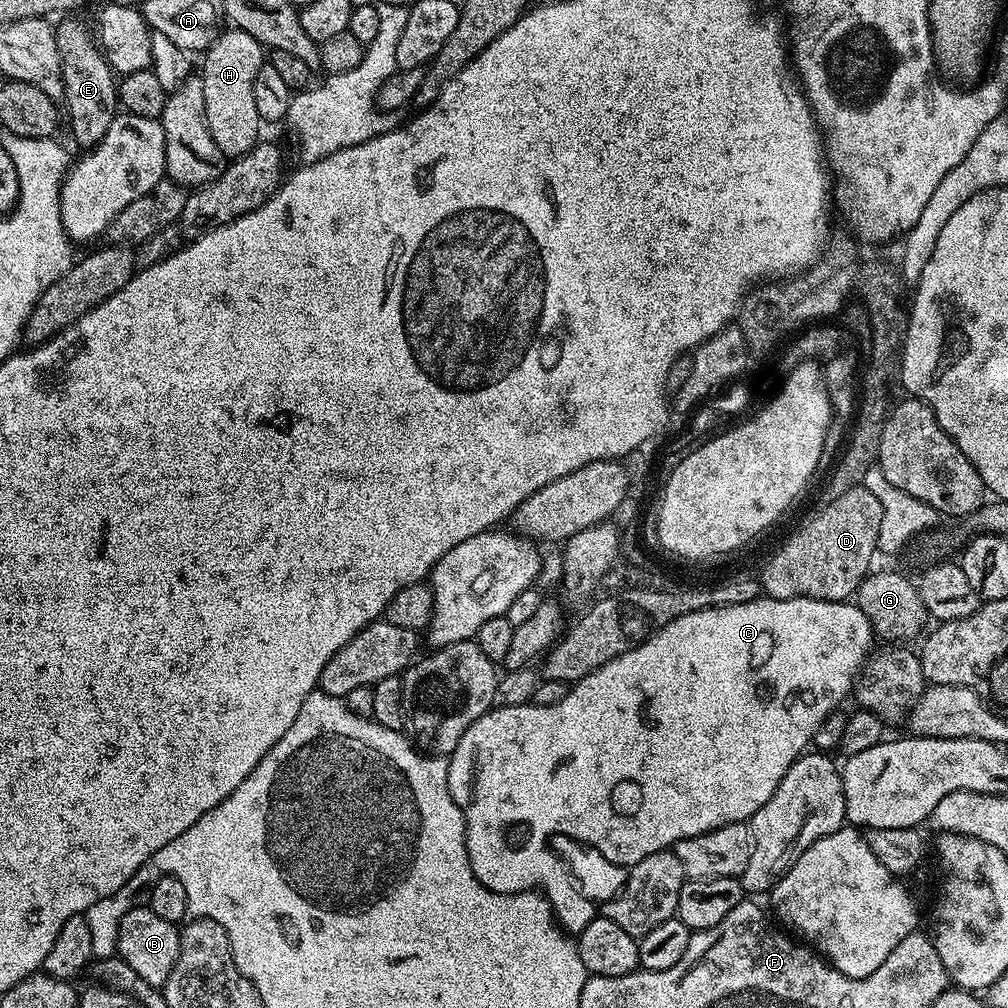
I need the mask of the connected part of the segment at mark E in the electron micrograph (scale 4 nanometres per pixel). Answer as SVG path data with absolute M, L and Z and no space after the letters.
M64 20L55 25L54 42L62 62L62 108L66 113L66 128L81 144L81 149L91 150L102 142L110 122L118 114L118 80L106 62L93 31L80 20Z

